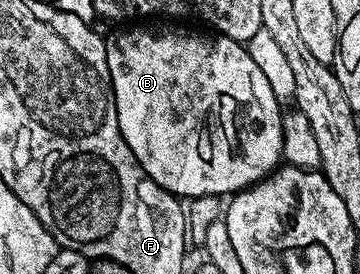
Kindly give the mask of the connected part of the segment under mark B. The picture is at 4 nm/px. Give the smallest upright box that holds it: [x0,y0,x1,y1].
[106,24,284,200]

